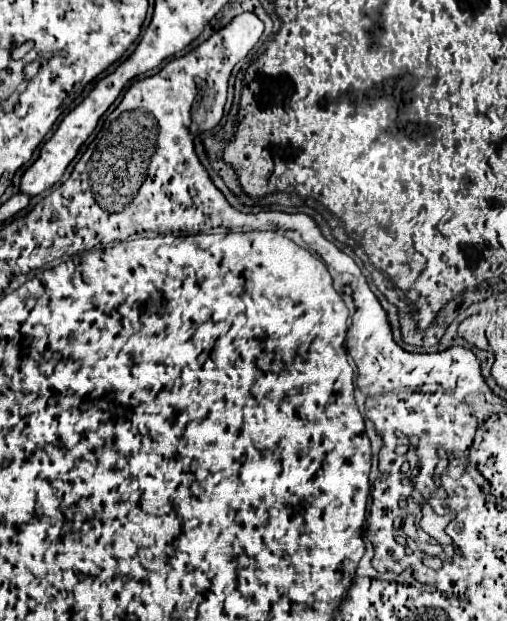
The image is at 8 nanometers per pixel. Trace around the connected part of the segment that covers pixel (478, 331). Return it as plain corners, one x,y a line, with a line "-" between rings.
474,314
474,316
468,316
466,320
462,320
462,330
466,334
466,340
472,340
478,348
486,348
488,346
488,340
484,336
486,324
488,324
486,314

